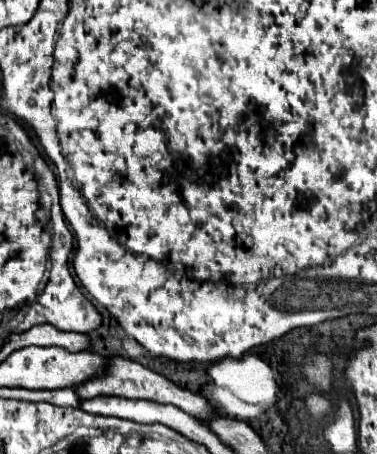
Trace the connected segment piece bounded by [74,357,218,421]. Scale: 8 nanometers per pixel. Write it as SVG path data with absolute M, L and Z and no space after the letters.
M110 357L108 359L108 371L102 379L86 381L84 385L76 387L74 391L78 391L78 395L82 399L94 399L96 395L112 395L112 397L124 397L124 399L148 399L148 401L156 401L156 403L170 403L170 405L180 407L182 411L186 411L188 415L192 415L200 421L208 421L208 419L214 419L218 415L216 407L206 397L190 393L188 389L182 389L182 387L174 385L172 381L168 381L166 377L142 367L136 361L124 359L124 357Z

